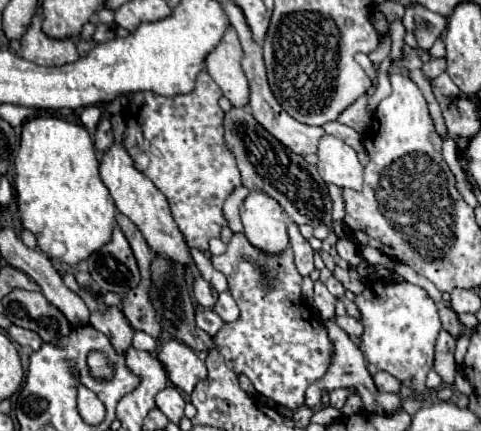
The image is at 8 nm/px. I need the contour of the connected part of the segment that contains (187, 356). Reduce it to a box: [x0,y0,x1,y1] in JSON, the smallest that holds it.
[157,341,207,393]

